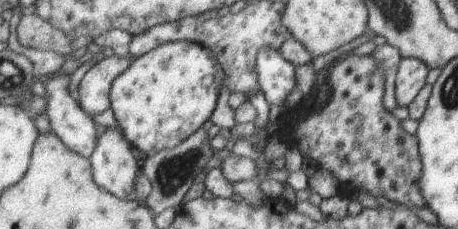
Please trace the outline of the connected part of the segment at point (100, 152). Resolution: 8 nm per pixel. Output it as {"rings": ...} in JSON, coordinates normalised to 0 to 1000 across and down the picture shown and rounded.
{"rings":[[[260,550],[234,559],[214,598],[197,686],[210,803],[264,873],[277,869],[297,825],[297,790],[308,760],[288,638]]]}

